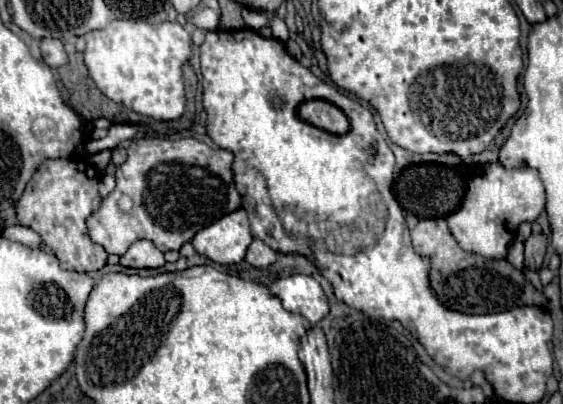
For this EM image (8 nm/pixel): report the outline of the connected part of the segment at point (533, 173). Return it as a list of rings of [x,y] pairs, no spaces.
[[[500,162],[488,164],[482,176],[468,184],[462,208],[448,216],[448,228],[460,246],[484,258],[504,258],[520,222],[534,222],[544,210],[546,194],[538,170],[506,170]]]

